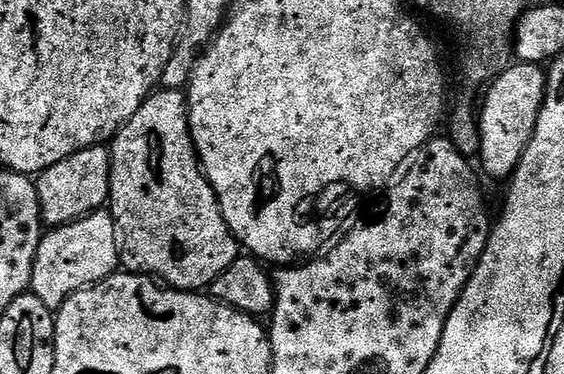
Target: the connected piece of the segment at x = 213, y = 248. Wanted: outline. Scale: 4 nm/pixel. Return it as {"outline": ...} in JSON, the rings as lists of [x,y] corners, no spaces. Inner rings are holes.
{"outline":[[[156,90],[144,101],[144,105],[136,111],[134,118],[125,122],[123,128],[116,133],[110,144],[112,153],[112,177],[110,178],[110,211],[116,219],[118,239],[120,241],[120,264],[127,271],[137,274],[147,274],[159,278],[165,285],[179,288],[182,292],[195,292],[207,289],[222,273],[241,255],[242,248],[236,235],[226,226],[226,218],[222,218],[222,210],[210,182],[204,176],[204,169],[200,166],[200,157],[192,145],[192,131],[188,125],[188,102],[185,93],[180,90]]]}

